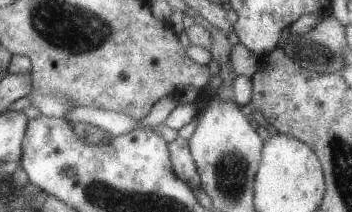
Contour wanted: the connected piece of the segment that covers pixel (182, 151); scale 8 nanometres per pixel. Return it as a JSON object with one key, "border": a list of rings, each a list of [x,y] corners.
{"border":[[[177,136],[172,142],[168,142],[168,152],[174,174],[181,178],[192,191],[196,187],[200,188],[200,177],[190,154],[188,140]]]}

